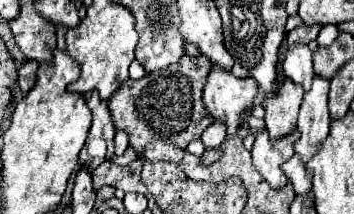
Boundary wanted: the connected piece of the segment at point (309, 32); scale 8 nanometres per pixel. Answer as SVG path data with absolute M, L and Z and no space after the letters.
M303 23L303 25L299 25L299 27L295 27L293 31L287 33L287 43L289 43L289 45L295 45L295 43L315 41L319 29L321 29L321 27L307 27L307 23Z

